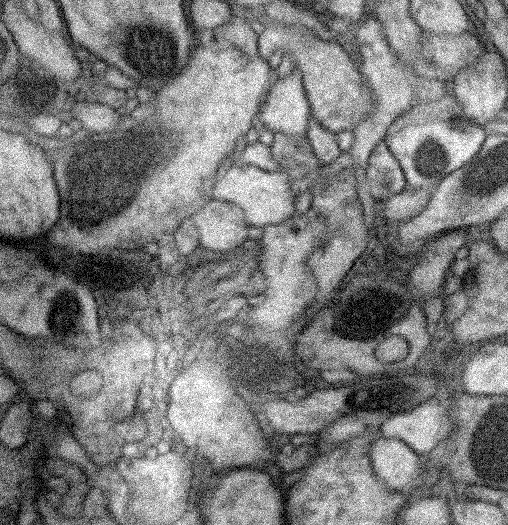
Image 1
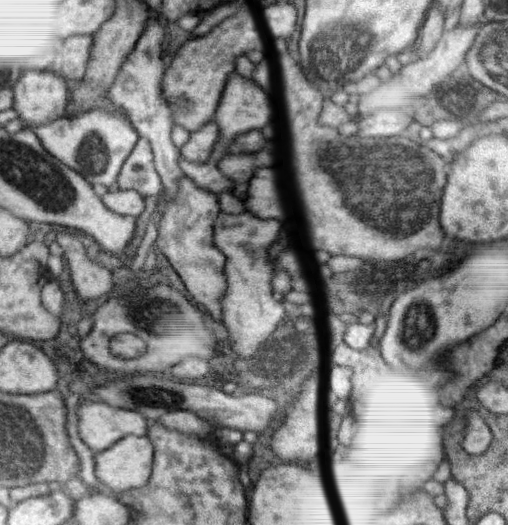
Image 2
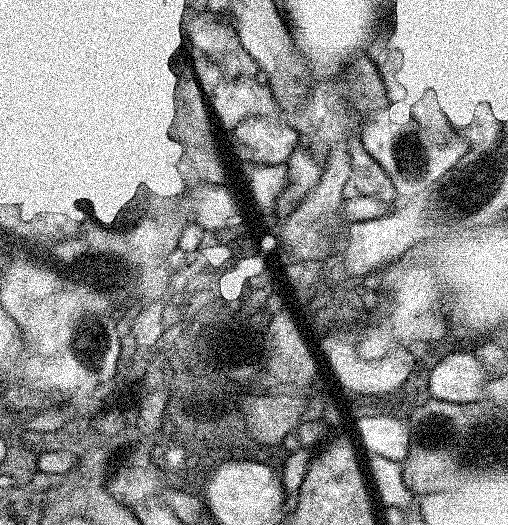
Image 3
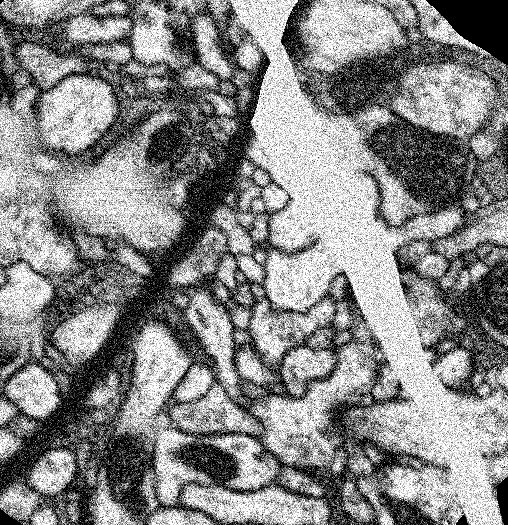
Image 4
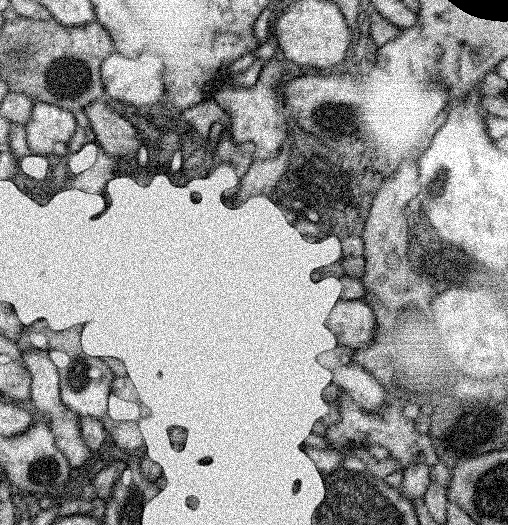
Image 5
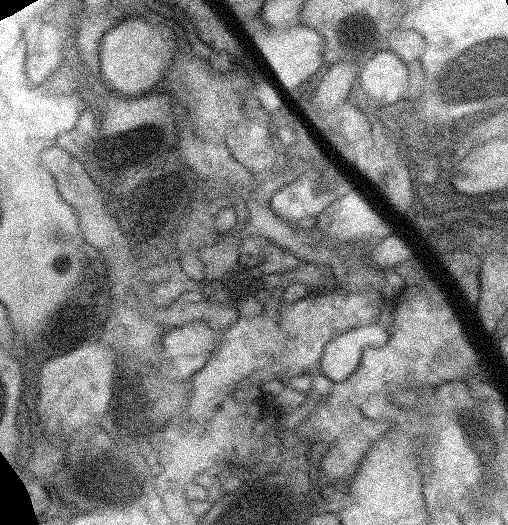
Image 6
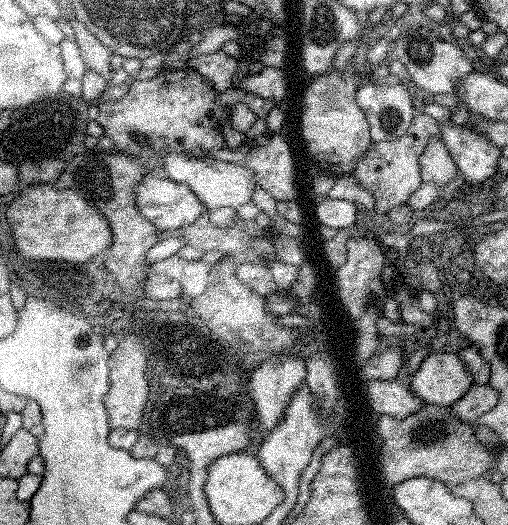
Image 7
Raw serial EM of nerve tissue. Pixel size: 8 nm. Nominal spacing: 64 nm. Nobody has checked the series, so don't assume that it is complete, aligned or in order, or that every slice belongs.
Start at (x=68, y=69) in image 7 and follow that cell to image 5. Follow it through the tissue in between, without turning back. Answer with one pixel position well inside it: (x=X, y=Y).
(x=434, y=496)

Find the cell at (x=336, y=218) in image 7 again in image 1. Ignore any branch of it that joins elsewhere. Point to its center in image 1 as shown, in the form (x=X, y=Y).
(x=409, y=204)

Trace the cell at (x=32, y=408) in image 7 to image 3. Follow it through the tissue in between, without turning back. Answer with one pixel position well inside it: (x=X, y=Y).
(x=52, y=421)

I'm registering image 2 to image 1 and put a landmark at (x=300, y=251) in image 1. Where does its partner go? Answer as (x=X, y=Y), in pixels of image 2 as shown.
(x=228, y=247)

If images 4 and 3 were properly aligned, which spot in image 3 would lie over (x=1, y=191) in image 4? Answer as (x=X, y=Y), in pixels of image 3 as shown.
(x=340, y=497)

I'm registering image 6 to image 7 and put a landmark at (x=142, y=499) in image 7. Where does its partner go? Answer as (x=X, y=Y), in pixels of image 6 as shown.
(x=44, y=95)

